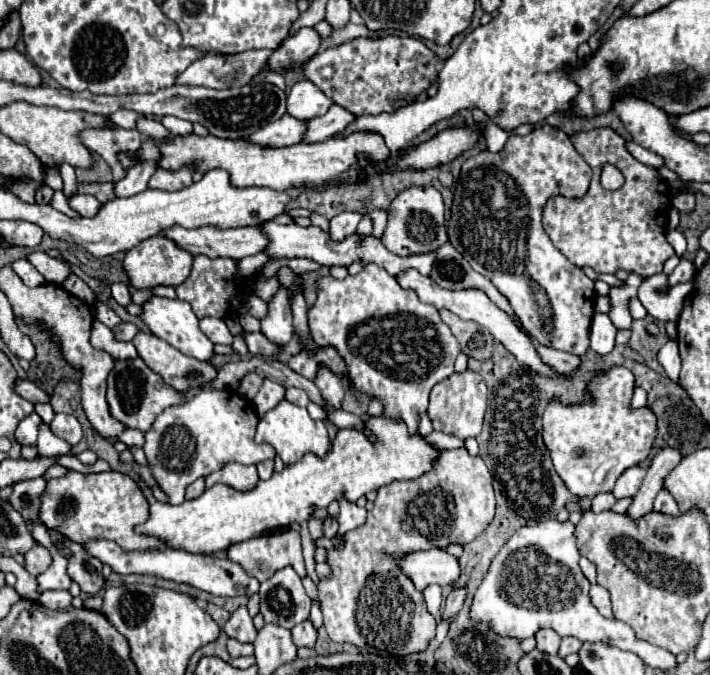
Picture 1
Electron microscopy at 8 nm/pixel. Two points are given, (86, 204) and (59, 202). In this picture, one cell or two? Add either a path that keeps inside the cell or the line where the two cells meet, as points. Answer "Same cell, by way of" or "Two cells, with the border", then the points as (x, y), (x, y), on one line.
Two cells, with the border (69, 200), (69, 205), (81, 216)

